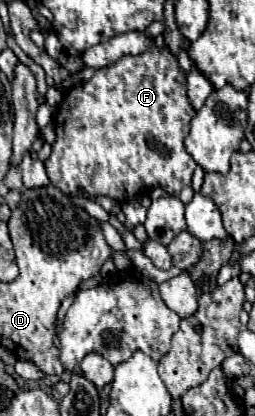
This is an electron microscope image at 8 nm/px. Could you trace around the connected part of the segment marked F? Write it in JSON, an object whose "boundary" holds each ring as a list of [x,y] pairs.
{"boundary":[[[152,45],[148,51],[144,51],[142,55],[136,55],[136,57],[134,55],[126,55],[122,59],[118,59],[118,63],[112,63],[110,67],[98,69],[90,81],[86,81],[84,85],[76,87],[72,93],[70,91],[66,93],[66,97],[64,97],[60,109],[58,109],[58,115],[56,115],[56,123],[60,125],[60,127],[56,127],[56,143],[52,145],[52,155],[46,161],[48,177],[50,177],[52,185],[60,187],[64,193],[76,193],[78,187],[84,187],[92,195],[106,195],[106,197],[110,197],[114,201],[132,199],[132,197],[136,197],[136,193],[144,193],[144,191],[150,191],[150,189],[160,187],[160,185],[166,187],[168,193],[178,195],[182,187],[190,185],[192,173],[198,167],[194,163],[192,155],[184,149],[184,139],[186,139],[186,135],[190,131],[190,121],[192,121],[194,115],[196,115],[196,111],[194,111],[194,107],[192,107],[192,103],[190,103],[190,99],[186,95],[186,73],[180,69],[176,55],[166,45],[164,47]]]}

